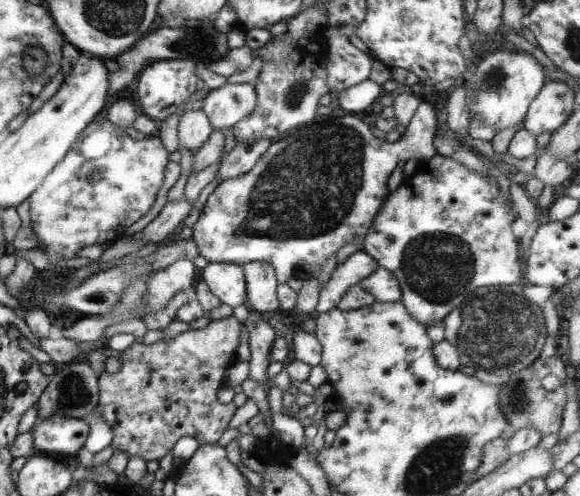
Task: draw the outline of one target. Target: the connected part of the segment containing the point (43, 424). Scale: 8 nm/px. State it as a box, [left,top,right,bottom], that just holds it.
[31,414,88,455]

